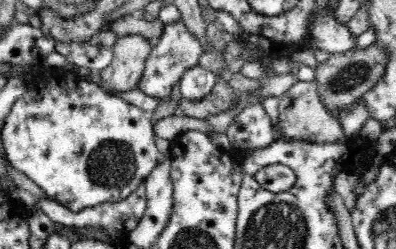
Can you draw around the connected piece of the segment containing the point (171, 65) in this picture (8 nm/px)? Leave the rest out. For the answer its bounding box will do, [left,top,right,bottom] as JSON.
[138,22,204,97]

